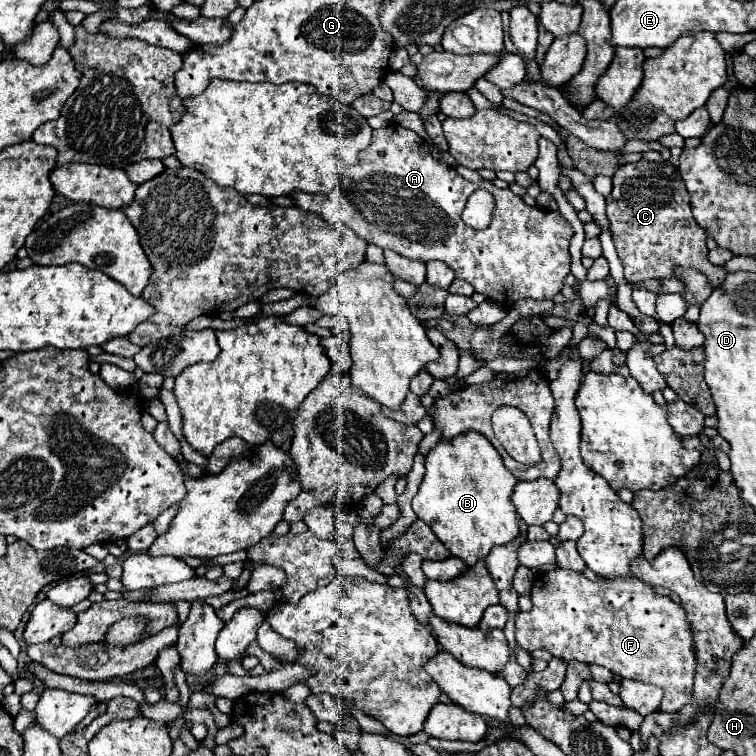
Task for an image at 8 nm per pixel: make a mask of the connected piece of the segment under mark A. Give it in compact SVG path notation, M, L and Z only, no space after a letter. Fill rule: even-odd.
M390 123L388 127L372 131L372 143L362 153L360 163L356 167L346 167L342 171L340 185L332 193L324 195L324 193L296 191L292 193L292 199L296 207L304 211L312 211L328 219L330 223L340 223L340 225L350 227L366 243L378 245L382 249L392 249L416 261L446 263L450 269L454 269L458 279L472 283L476 293L482 293L490 301L504 305L504 307L512 307L516 301L526 299L526 297L552 299L554 295L562 291L564 277L570 273L568 245L572 237L572 227L558 211L528 207L510 189L498 189L490 181L480 181L480 183L466 181L452 167L434 159L428 151L428 145L418 133L396 123ZM476 189L488 189L496 199L492 223L484 231L476 231L468 227L460 217L468 197Z

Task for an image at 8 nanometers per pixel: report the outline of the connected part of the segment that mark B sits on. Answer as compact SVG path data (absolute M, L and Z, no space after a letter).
M472 431L450 441L440 441L426 455L426 475L412 499L412 509L418 519L432 527L454 557L472 567L492 547L506 545L520 535L518 513L510 503L516 483L518 479L508 473L490 441Z

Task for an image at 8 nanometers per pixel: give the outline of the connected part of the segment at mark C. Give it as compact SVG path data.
M638 161L622 165L614 175L614 189L606 197L606 215L610 221L612 241L624 265L628 283L646 279L672 279L676 267L692 267L706 275L712 287L720 287L726 269L710 263L706 247L706 231L692 217L690 195L672 163Z

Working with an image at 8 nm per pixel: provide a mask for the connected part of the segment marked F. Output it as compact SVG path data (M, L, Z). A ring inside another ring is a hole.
M556 567L550 573L538 575L536 581L534 581L530 599L532 599L534 607L528 613L520 613L516 617L516 643L522 649L526 649L526 651L546 649L552 655L556 655L560 659L566 659L566 661L576 659L576 661L582 661L582 663L596 663L596 665L602 665L602 667L606 667L606 669L610 669L610 671L614 671L614 673L618 673L622 677L636 679L636 681L642 681L642 683L658 685L658 687L664 689L664 699L662 699L662 705L660 705L662 711L678 711L678 709L682 709L684 705L690 703L690 699L692 699L692 683L694 683L694 675L696 675L696 655L694 655L696 649L694 649L694 643L692 643L692 627L688 627L688 615L686 615L686 611L684 611L684 607L680 603L674 603L670 597L656 595L652 587L648 587L646 583L642 583L634 575L624 577L624 579L598 579L598 581L590 581L582 573L572 573L572 571L562 569L562 567Z

